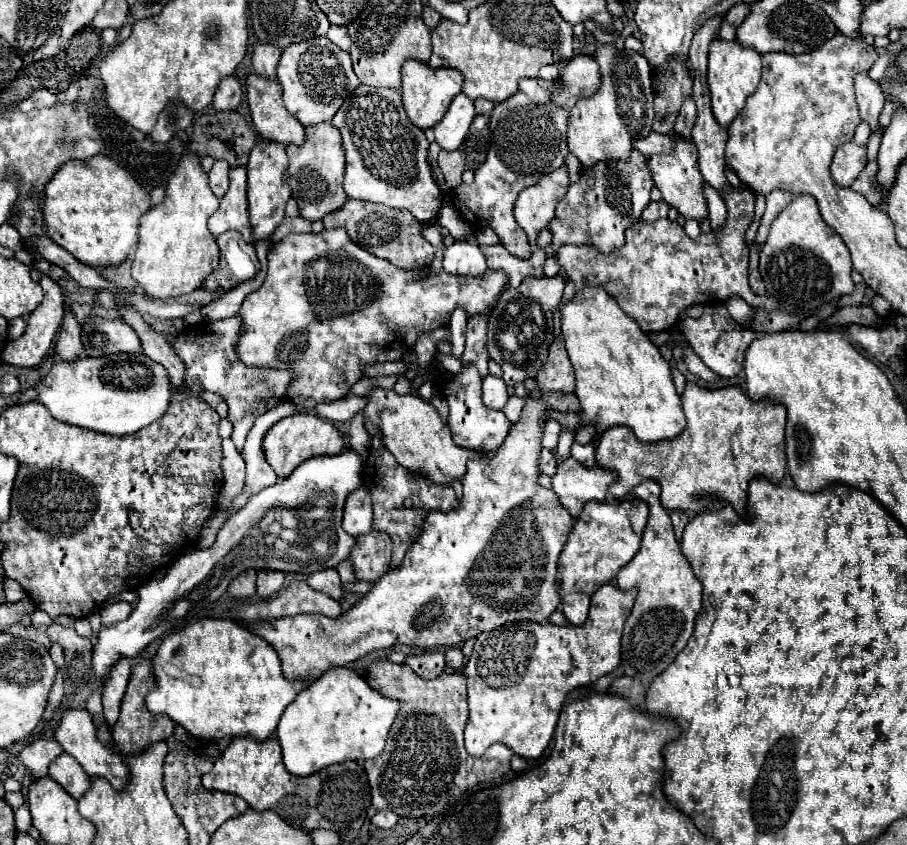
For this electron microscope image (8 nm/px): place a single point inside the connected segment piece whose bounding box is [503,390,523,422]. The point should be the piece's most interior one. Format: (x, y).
(513, 409)

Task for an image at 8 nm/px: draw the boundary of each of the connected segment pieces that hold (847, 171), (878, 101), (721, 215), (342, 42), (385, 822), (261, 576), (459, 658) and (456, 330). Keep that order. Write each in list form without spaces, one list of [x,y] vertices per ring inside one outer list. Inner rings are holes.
[[[847,142],[835,150],[835,156],[831,162],[831,176],[839,186],[847,188],[853,184],[853,180],[859,176],[861,168],[865,168],[865,164],[867,164],[865,146]]]
[[[859,72],[853,78],[855,84],[855,94],[857,94],[857,104],[859,104],[859,114],[863,120],[869,122],[871,130],[879,130],[879,114],[885,102],[885,96],[881,92],[881,86],[869,78],[867,72]]]
[[[705,182],[705,186],[703,186],[703,192],[705,192],[705,198],[707,198],[707,206],[709,206],[711,228],[719,228],[721,222],[725,220],[725,214],[727,214],[725,202],[723,202],[721,194],[719,194],[717,190],[713,190],[711,184],[707,184],[707,182]]]
[[[331,26],[329,32],[327,32],[327,38],[329,38],[333,44],[337,44],[341,50],[349,52],[349,48],[351,48],[351,38],[349,38],[349,32],[347,32],[345,26]]]
[[[379,810],[379,812],[371,818],[371,822],[373,822],[377,828],[393,828],[393,826],[397,824],[397,820],[399,820],[399,816],[397,816],[395,812],[391,812],[391,810]]]
[[[259,570],[257,572],[257,594],[261,598],[269,598],[283,586],[283,580],[285,580],[285,572]]]
[[[449,648],[449,650],[445,650],[445,662],[447,662],[447,668],[451,668],[451,670],[461,670],[463,660],[465,660],[465,656],[461,654],[459,648]]]
[[[457,308],[457,310],[451,314],[451,320],[449,320],[453,356],[461,356],[461,354],[463,354],[463,346],[465,346],[465,328],[467,328],[467,312],[461,310],[461,308]]]

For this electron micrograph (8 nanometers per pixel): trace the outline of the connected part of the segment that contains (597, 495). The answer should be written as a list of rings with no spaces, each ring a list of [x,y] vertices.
[[[567,458],[559,460],[551,488],[559,496],[561,504],[577,518],[587,502],[591,500],[603,502],[609,486],[615,480],[617,474],[613,470],[601,466],[585,468],[581,462]]]

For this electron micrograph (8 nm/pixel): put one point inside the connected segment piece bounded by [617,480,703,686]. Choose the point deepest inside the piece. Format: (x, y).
(669, 597)

